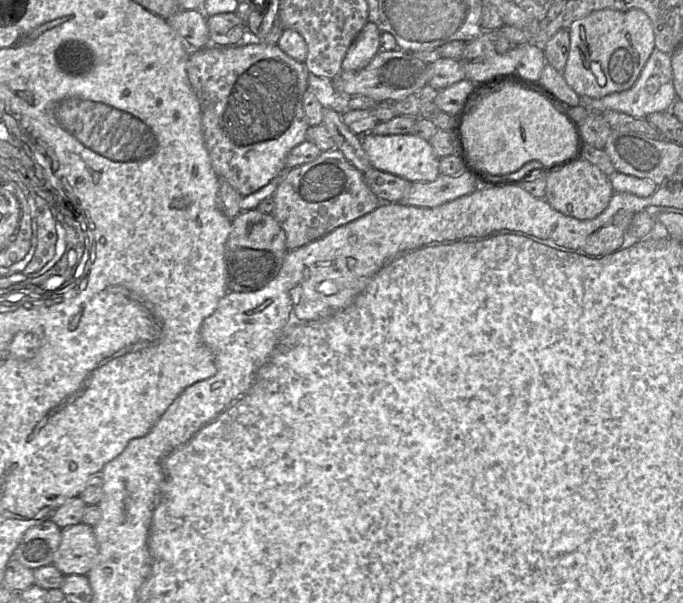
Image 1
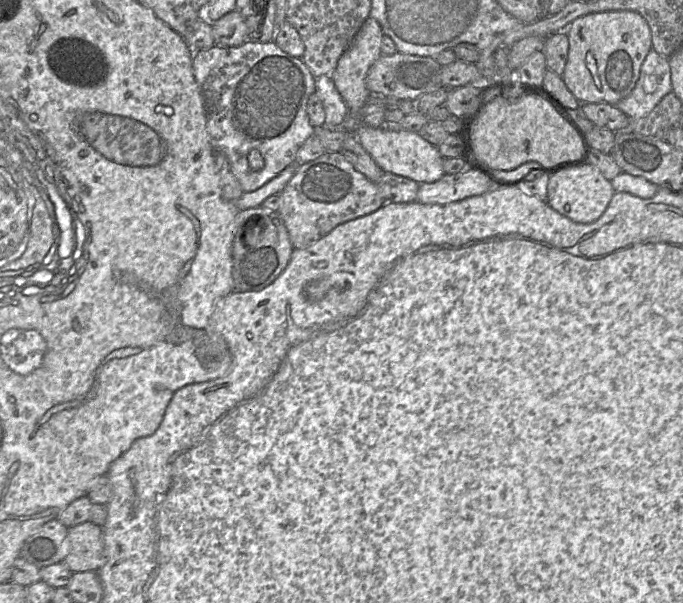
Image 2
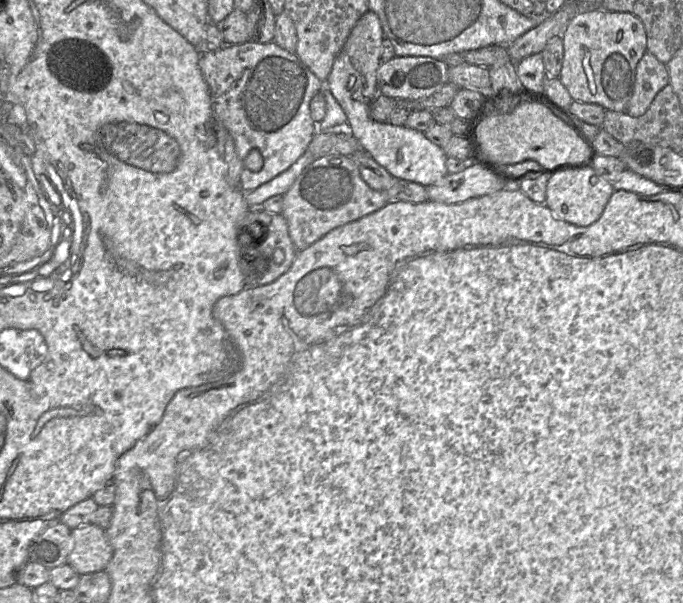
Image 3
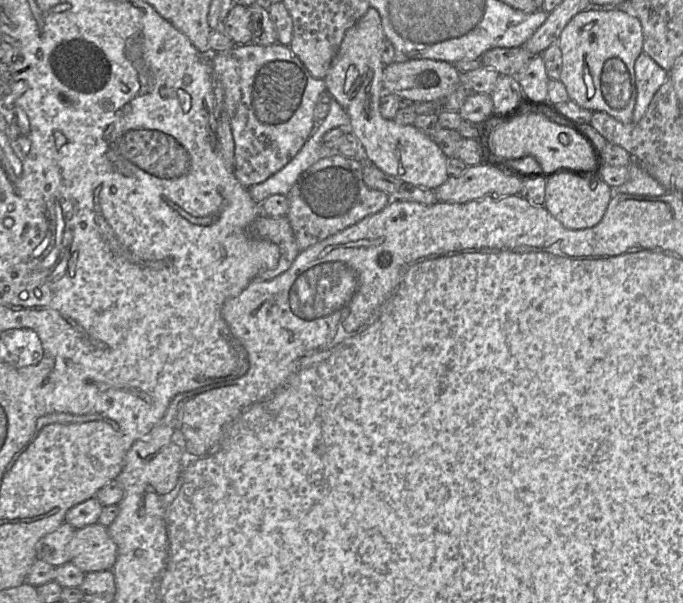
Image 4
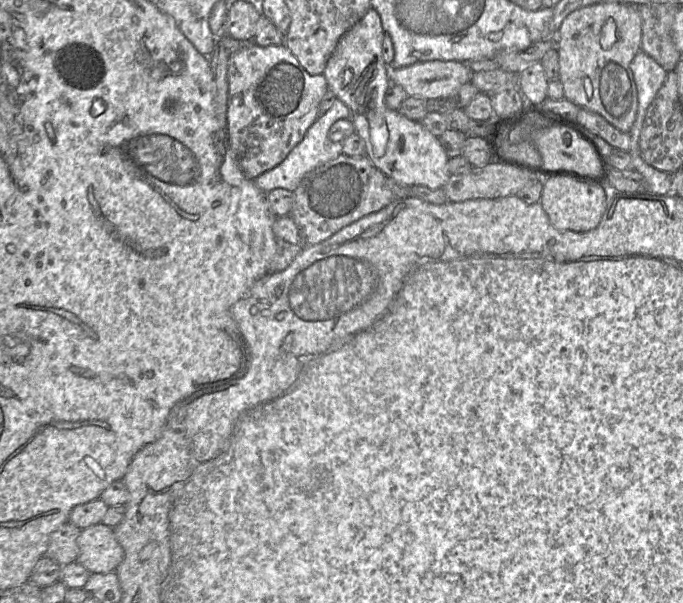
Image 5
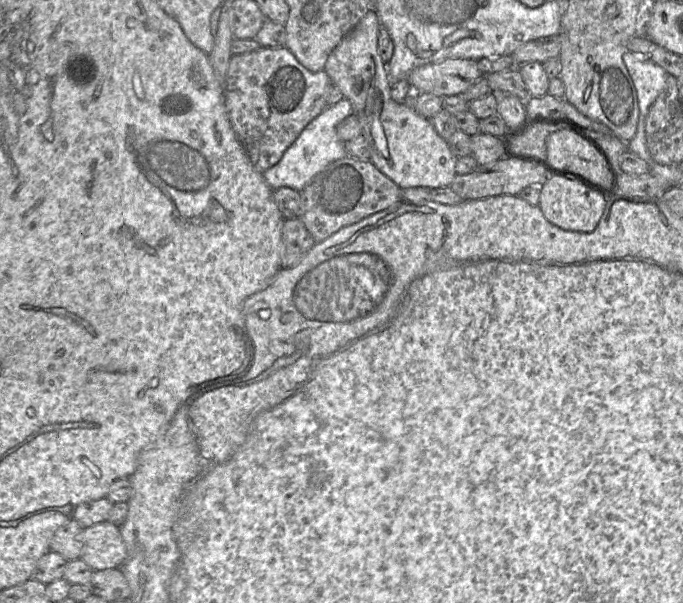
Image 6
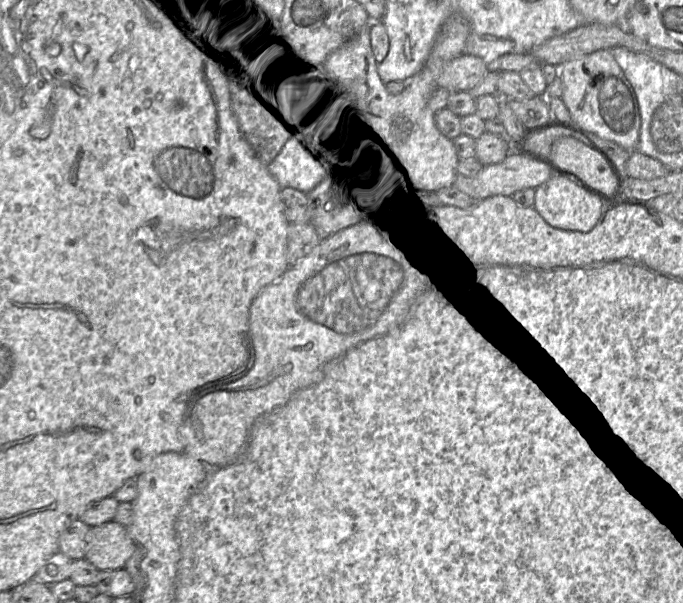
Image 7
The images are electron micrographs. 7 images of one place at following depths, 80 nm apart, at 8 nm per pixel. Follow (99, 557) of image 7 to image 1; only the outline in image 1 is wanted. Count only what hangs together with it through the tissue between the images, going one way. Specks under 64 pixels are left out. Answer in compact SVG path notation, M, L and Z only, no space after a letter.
M79 523L62 529L53 565L64 575L87 576L97 557L98 542L92 527Z

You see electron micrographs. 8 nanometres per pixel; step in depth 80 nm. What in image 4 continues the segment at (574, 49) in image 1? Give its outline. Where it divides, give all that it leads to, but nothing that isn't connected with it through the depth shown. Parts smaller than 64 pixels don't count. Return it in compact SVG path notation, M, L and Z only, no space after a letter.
M586 9L568 22L557 43L562 54L559 80L564 84L569 99L592 112L603 111L622 123L631 123L637 98L634 64L643 52L643 32L639 19L619 9Z

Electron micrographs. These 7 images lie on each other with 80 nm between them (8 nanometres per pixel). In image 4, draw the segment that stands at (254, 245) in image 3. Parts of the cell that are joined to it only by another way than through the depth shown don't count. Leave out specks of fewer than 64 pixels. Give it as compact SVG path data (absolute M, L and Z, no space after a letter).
M259 214L249 227L249 233L259 239L269 240L279 247L277 266L261 272L254 280L270 280L290 268L300 252L290 222L286 216L270 217Z

